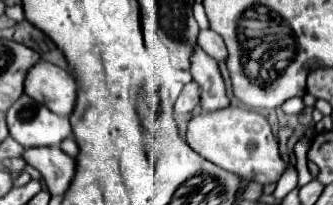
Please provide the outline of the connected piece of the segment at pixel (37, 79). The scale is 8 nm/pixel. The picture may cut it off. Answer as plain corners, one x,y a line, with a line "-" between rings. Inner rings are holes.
41,60
27,72
25,94
51,112
69,116
77,100
77,84
67,70

